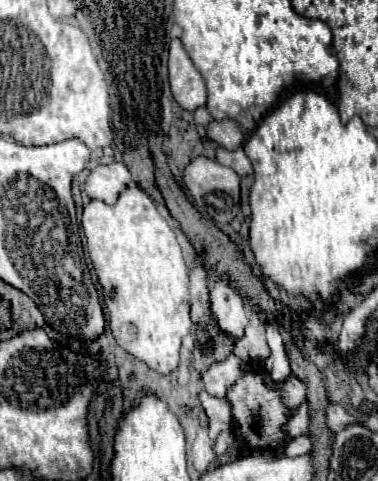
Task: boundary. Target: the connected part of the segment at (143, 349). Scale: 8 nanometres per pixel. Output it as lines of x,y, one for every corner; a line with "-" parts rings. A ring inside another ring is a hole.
129,184
119,194
115,204
105,204
103,200
89,200
83,210
81,226
87,238
91,262
99,276
99,284
103,286
103,304
109,310
109,322
117,344
159,374
171,374
173,370
177,370
179,364
181,338
191,328
187,266
173,230
155,208
153,198
137,184

